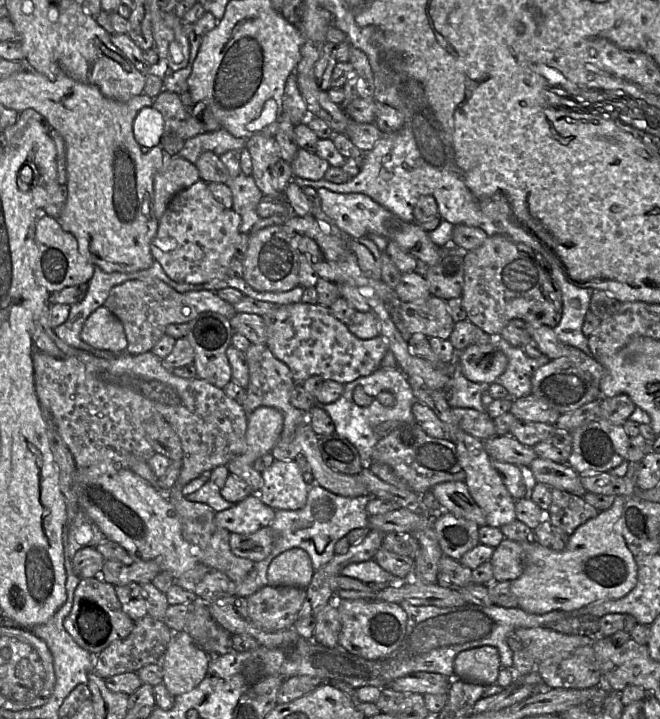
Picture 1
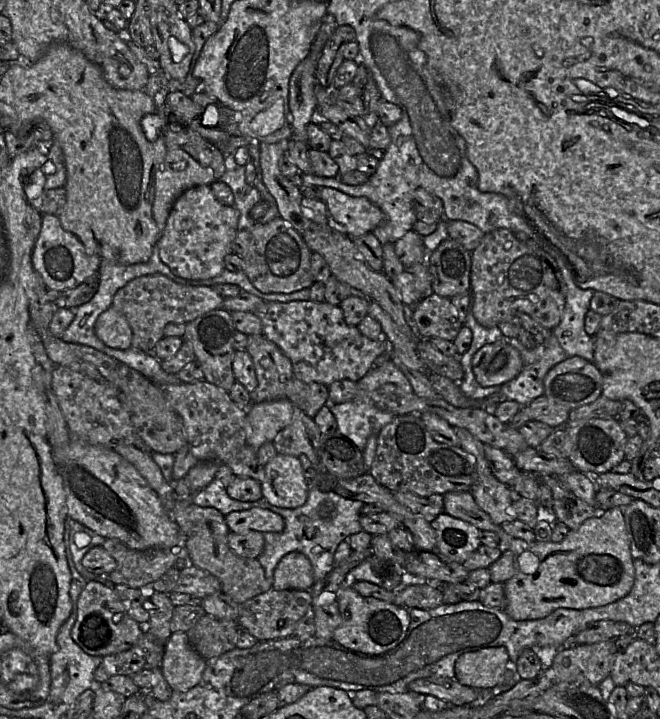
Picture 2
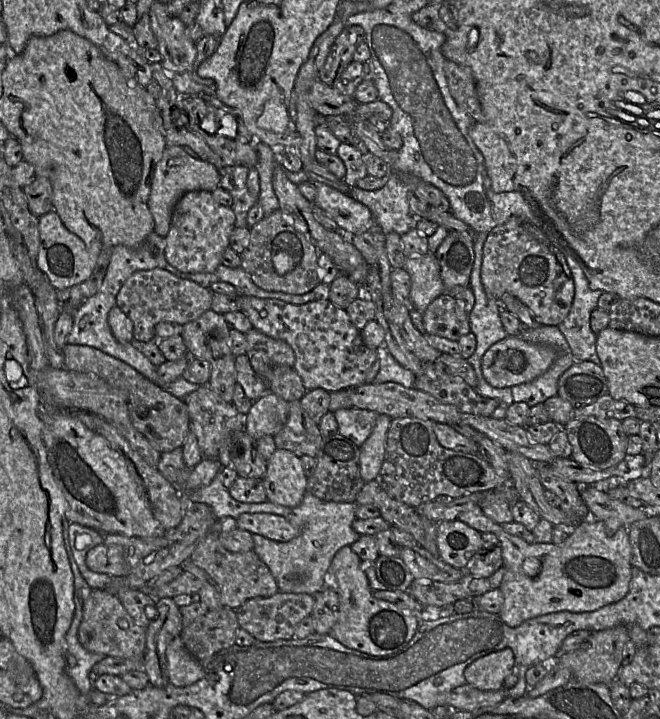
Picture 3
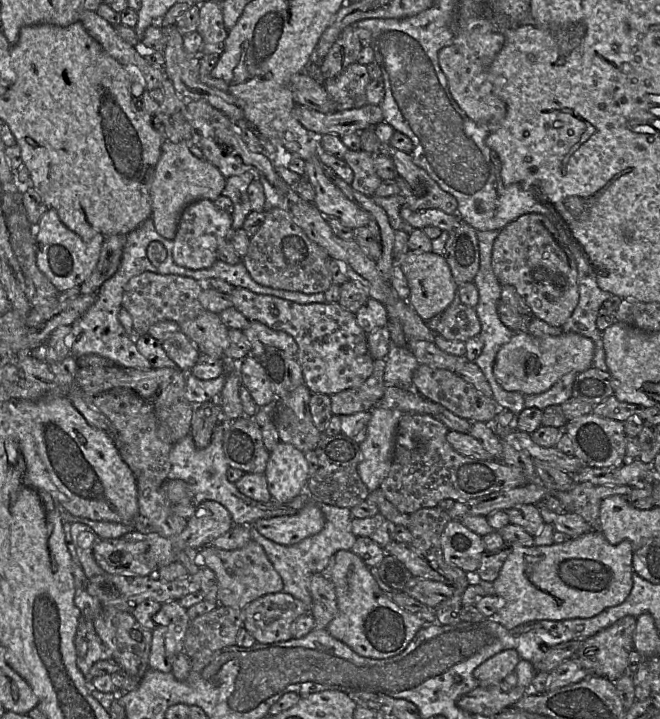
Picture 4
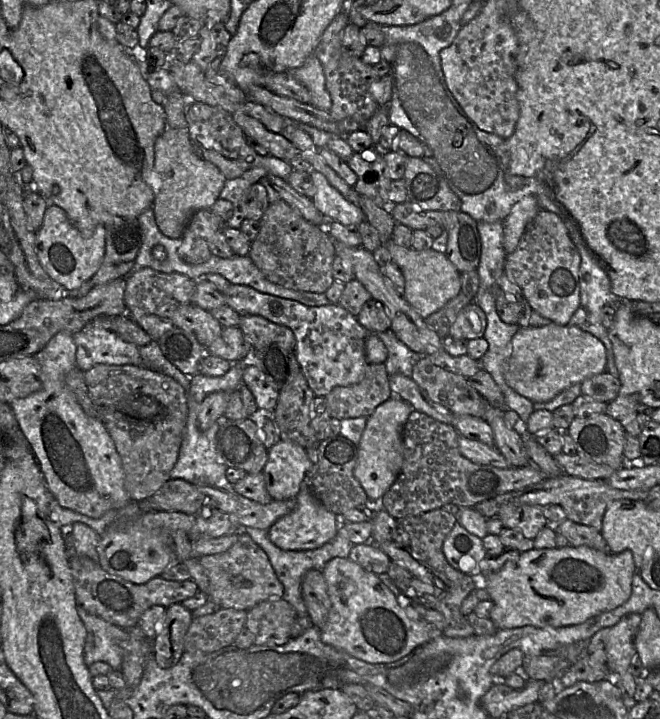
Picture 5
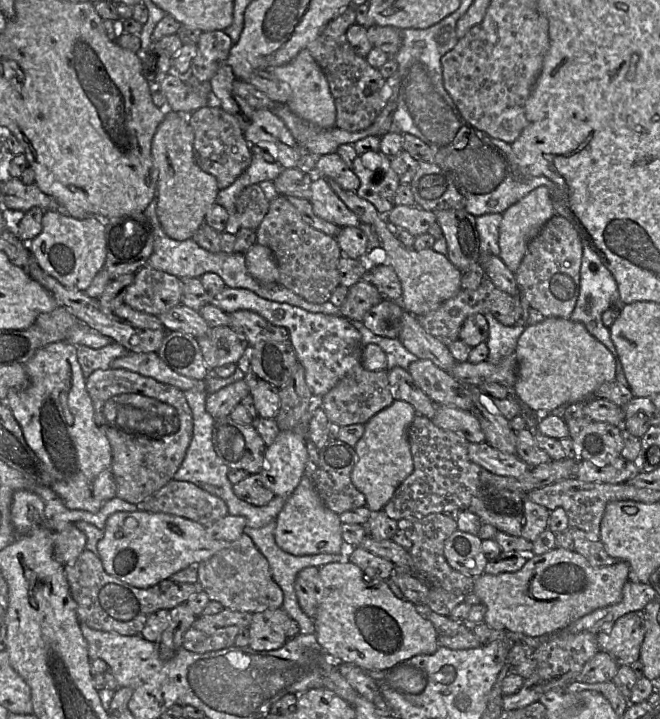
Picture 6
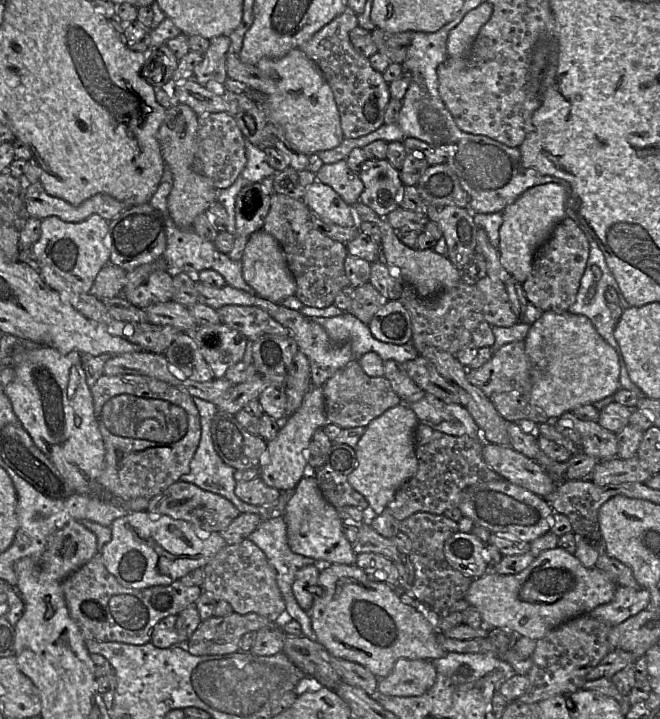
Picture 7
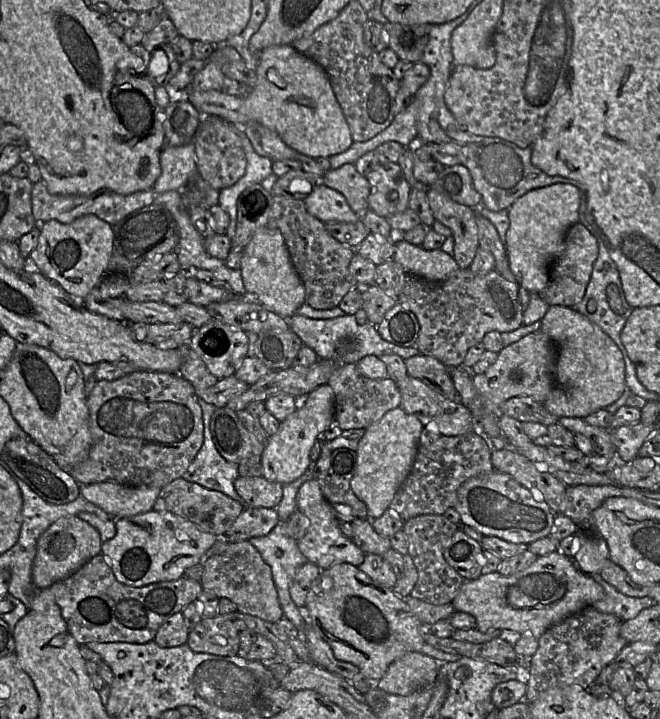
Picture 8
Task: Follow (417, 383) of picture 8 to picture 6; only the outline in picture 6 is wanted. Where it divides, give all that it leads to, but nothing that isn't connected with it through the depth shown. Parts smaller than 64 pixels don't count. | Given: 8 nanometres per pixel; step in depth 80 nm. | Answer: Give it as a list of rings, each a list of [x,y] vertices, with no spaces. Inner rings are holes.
[[[436,406],[436,413],[431,421],[439,428],[464,437],[469,443],[486,441],[478,418],[471,411],[455,407]]]

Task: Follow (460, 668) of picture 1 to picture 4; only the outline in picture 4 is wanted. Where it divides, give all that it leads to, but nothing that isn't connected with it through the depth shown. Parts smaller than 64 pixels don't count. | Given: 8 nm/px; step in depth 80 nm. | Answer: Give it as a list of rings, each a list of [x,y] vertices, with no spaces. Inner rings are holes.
[[[515,649],[497,653],[480,664],[473,672],[479,687],[488,687],[502,682],[505,677],[515,671],[521,660]]]

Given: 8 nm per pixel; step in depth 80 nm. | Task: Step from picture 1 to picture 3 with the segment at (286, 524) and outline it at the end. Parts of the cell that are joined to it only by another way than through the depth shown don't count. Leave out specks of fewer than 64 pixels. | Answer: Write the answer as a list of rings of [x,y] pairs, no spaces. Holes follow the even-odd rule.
[[[306,491],[302,502],[296,507],[281,506],[276,509],[264,508],[268,513],[281,515],[286,518],[297,530],[298,535],[288,542],[277,542],[262,535],[253,534],[254,548],[257,556],[267,565],[277,582],[279,591],[283,593],[306,593],[315,595],[328,580],[328,570],[336,553],[343,546],[351,546],[361,536],[352,527],[356,519],[357,503],[341,503],[323,501]]]

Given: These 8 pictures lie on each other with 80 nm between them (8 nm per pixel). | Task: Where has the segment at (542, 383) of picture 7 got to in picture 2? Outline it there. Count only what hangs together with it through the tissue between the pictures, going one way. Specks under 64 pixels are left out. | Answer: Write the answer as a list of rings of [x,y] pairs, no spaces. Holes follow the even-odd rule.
[[[506,341],[481,347],[472,358],[472,370],[482,387],[502,385],[522,370],[520,352]]]

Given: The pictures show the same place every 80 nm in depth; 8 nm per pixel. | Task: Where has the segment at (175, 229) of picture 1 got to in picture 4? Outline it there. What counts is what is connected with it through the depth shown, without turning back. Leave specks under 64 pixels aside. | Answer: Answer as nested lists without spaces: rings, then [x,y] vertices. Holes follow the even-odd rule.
[[[201,199],[189,204],[182,212],[175,238],[172,256],[174,262],[192,270],[211,267],[217,260],[217,251],[232,228],[232,214],[217,207],[208,199]]]

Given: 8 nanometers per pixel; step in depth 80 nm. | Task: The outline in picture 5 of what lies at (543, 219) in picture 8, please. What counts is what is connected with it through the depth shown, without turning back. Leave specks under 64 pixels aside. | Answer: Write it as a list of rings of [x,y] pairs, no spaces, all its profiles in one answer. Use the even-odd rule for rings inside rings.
[[[528,195],[513,205],[503,220],[503,248],[506,254],[512,253],[518,246],[526,226],[541,210],[535,196]]]

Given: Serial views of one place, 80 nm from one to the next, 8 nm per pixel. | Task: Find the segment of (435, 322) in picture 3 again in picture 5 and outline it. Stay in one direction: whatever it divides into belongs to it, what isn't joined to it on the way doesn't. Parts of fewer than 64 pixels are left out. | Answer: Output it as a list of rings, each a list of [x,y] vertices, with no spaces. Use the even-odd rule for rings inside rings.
[[[475,303],[465,306],[451,325],[449,336],[457,340],[470,341],[484,336],[487,319]]]

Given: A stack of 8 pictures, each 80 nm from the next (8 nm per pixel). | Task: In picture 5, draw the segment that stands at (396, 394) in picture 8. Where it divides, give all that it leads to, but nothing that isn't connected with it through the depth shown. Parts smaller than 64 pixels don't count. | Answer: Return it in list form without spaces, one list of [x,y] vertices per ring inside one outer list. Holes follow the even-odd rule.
[[[385,363],[369,364],[361,381],[353,385],[335,387],[325,396],[330,416],[339,420],[368,418],[379,405],[392,397],[389,378]]]

